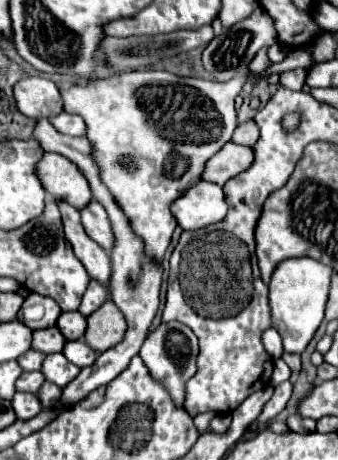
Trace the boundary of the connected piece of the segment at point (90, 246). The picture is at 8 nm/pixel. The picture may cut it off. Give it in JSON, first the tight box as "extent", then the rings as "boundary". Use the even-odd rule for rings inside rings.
{"extent":[58,202,112,286],"boundary":[[[58,202],[60,212],[62,212],[62,222],[64,222],[64,232],[66,240],[72,244],[74,254],[78,260],[84,264],[88,276],[96,282],[102,282],[102,286],[110,284],[110,274],[112,274],[112,262],[106,250],[102,250],[88,234],[82,230],[80,222],[80,212],[72,208],[66,202]]]}

